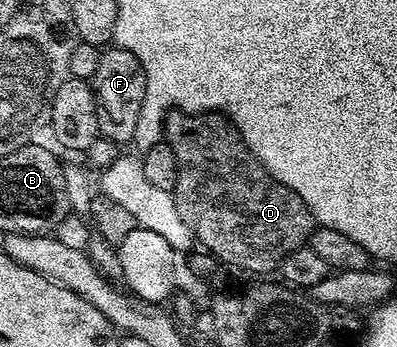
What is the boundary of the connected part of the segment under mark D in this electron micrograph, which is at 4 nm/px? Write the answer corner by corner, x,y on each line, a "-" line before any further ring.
174,109
168,113
163,119
163,138
169,144
169,148
173,148
173,156
177,156
177,184
174,188
175,207
177,212
181,212
181,220
185,220
185,224
189,224
192,234
195,236
196,243
204,251
211,254
220,263
228,262
231,266
236,266
239,270
248,270
253,276
263,276
266,270
274,271
278,267
286,254
293,252
298,246
304,245
310,239
312,230
315,229
317,223
311,217
311,210
305,203
303,198
296,190
290,190
285,184
277,181
269,171
265,169
261,163
255,159
253,152
245,144
245,140
239,134
239,129
223,117
218,112
208,112
206,114
186,114
184,110

